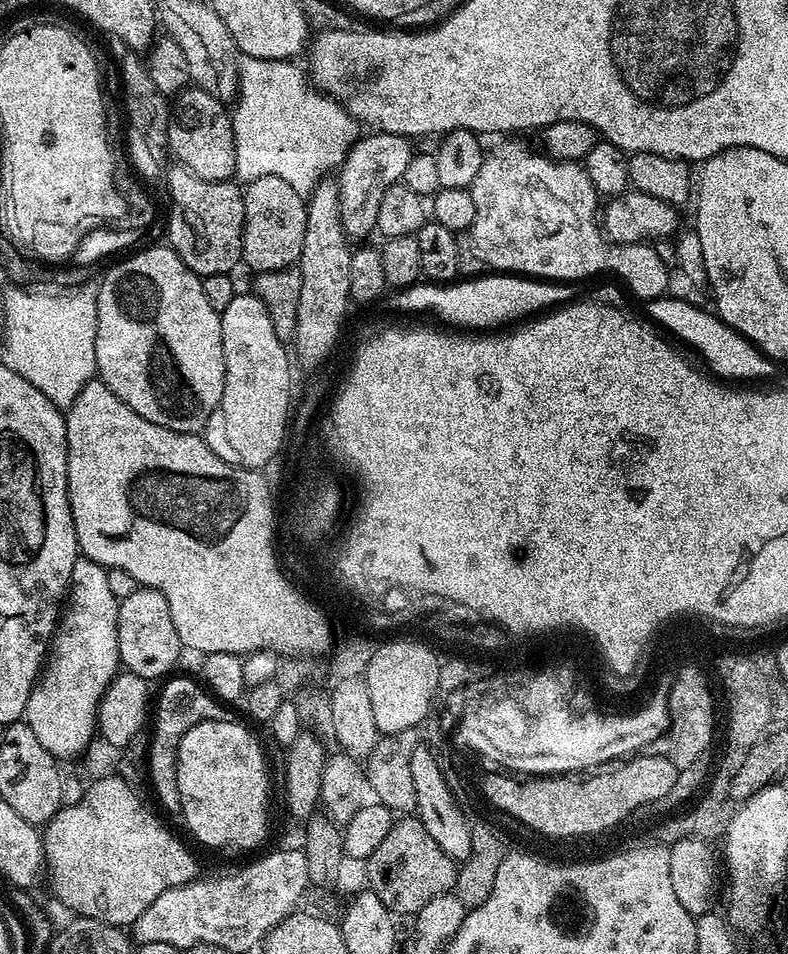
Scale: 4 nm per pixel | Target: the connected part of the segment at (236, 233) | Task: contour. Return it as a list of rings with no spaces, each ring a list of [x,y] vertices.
[[[169,167],[166,172],[168,196],[172,205],[168,208],[167,243],[180,255],[184,265],[197,276],[226,276],[232,267],[242,260],[242,234],[244,233],[244,193],[239,183],[232,180],[203,180],[186,167]]]

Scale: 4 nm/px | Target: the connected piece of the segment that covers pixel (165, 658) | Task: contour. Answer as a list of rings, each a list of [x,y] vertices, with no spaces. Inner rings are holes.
[[[138,586],[130,598],[120,601],[116,633],[121,665],[146,681],[156,682],[167,677],[180,660],[182,645],[178,630],[174,630],[174,618],[170,618],[170,602],[166,602],[157,588]]]

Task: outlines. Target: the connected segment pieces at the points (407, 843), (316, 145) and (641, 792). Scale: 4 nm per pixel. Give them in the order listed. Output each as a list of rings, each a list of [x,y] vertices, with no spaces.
[[[406,816],[395,821],[386,838],[366,860],[366,866],[369,889],[398,916],[414,916],[431,899],[453,891],[456,886],[457,863],[430,838],[416,816]]]
[[[244,56],[240,61],[240,89],[236,91],[236,99],[234,107],[231,109],[232,129],[234,130],[234,146],[236,147],[236,170],[235,179],[240,182],[247,182],[254,178],[262,178],[266,174],[274,174],[278,178],[282,178],[285,182],[290,182],[290,186],[294,186],[294,190],[298,190],[301,194],[311,194],[315,190],[317,184],[329,175],[328,170],[333,167],[335,169],[344,161],[344,157],[351,150],[352,145],[358,139],[357,121],[349,116],[347,110],[342,107],[339,100],[335,100],[333,96],[328,96],[320,91],[311,79],[306,75],[305,69],[296,65],[292,60],[263,60],[262,58],[254,58],[253,56]]]
[[[636,754],[595,774],[541,774],[525,779],[525,784],[513,792],[505,791],[502,806],[514,809],[511,819],[515,823],[525,824],[544,836],[592,836],[622,823],[631,812],[639,813],[646,802],[664,797],[678,782],[679,773],[674,762],[666,762],[666,758]]]

